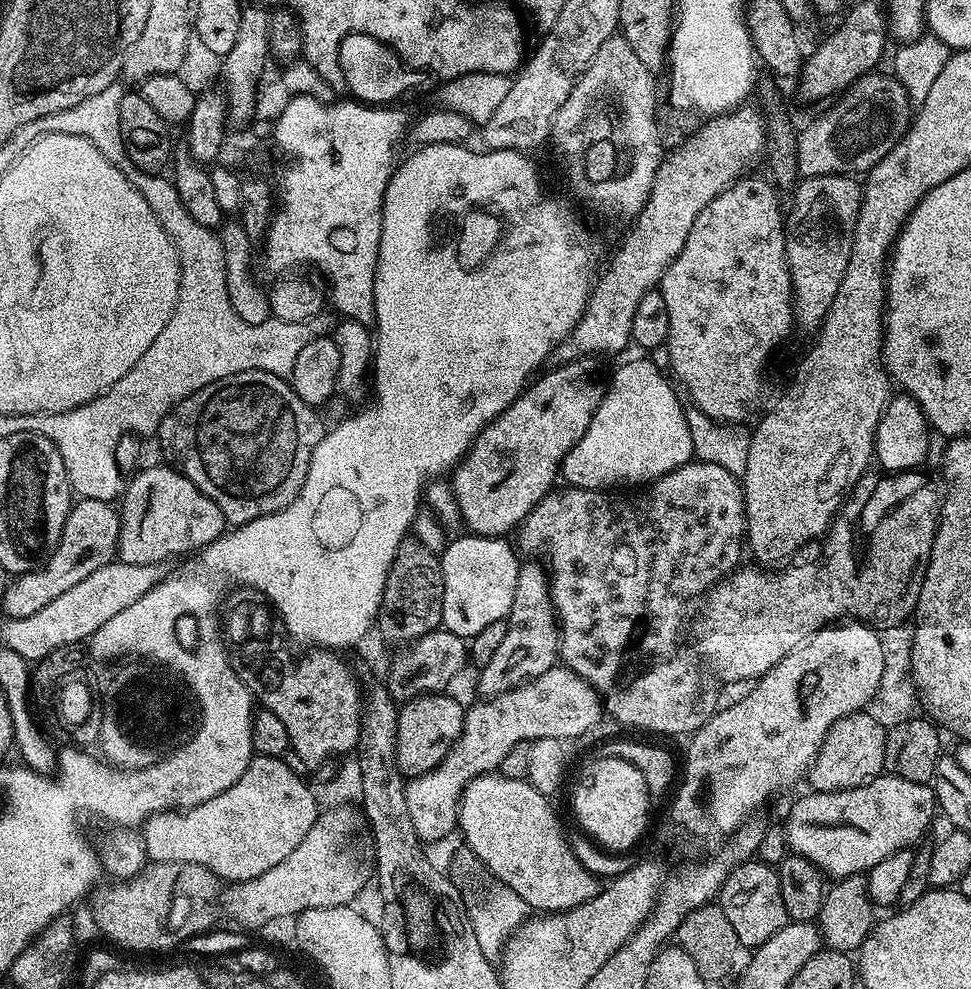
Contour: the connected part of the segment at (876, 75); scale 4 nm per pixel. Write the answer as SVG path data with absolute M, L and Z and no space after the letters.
M877 70L858 78L835 101L837 104L829 112L822 113L813 124L799 129L796 138L796 170L801 177L867 174L883 156L890 154L890 150L908 131L914 115L914 105L902 82L892 74L883 76L882 73L883 71Z

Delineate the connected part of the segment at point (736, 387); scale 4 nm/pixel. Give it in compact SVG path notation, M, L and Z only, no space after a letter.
M741 178L731 184L690 226L686 246L672 260L658 285L670 313L668 335L670 372L684 383L693 405L722 425L736 426L752 412L764 388L764 367L772 351L794 329L792 275L784 253L786 216L780 213L777 189L767 179Z

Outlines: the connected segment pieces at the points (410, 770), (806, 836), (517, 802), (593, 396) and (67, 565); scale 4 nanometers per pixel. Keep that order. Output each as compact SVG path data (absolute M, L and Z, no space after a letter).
M448 695L416 696L399 709L400 721L398 722L398 738L396 739L396 765L400 767L400 772L405 778L432 772L434 766L438 766L446 758L448 751L456 745L456 739L462 734L466 711L465 705L460 705L454 697Z
M891 774L876 776L854 789L809 795L788 812L788 822L783 825L787 847L832 878L866 874L882 858L919 845L924 831L938 816L931 783L906 782L906 778Z
M489 774L474 778L464 787L460 795L460 818L458 821L459 835L464 835L467 849L476 855L485 869L488 868L495 879L500 880L522 902L526 902L529 909L540 914L549 912L565 912L574 906L582 906L590 902L600 893L602 887L598 877L582 866L582 862L575 857L574 850L569 844L566 832L560 829L560 820L552 809L553 801L544 796L527 779L515 780L509 776Z
M581 358L561 363L553 372L545 371L537 375L528 387L520 393L514 403L508 407L494 422L482 429L478 438L472 443L472 449L456 465L450 483L458 498L458 510L463 527L469 533L478 536L507 537L507 532L515 533L520 523L542 502L547 492L553 491L566 454L586 434L598 406L606 391L606 384L600 381L596 373L597 361Z
M77 499L66 518L66 526L62 526L62 538L44 567L36 572L27 572L15 577L9 583L8 589L2 593L5 612L3 615L9 620L30 618L30 614L38 614L42 606L50 606L50 602L66 594L70 586L78 586L82 578L94 574L98 566L113 563L117 559L116 547L119 537L120 514L109 501Z

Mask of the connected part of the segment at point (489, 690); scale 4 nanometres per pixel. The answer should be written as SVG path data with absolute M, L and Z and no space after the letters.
M528 562L520 567L518 586L514 586L514 602L510 606L506 617L508 621L506 638L502 638L498 650L494 650L494 658L490 658L490 662L486 662L479 669L481 692L479 695L481 697L487 698L497 696L503 692L513 692L519 684L533 680L535 676L546 674L546 670L557 667L560 655L560 626L556 619L556 610L552 606L550 576L543 567L540 569L536 564L539 563Z

